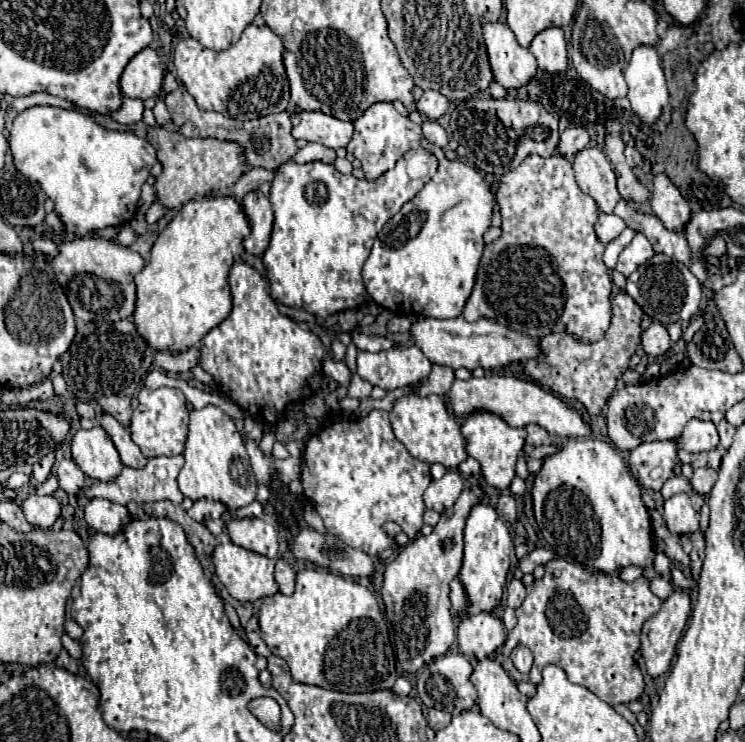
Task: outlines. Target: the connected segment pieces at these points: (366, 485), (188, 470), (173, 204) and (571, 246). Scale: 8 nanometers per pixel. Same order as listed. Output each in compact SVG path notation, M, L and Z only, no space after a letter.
M373 410L369 416L339 416L335 422L325 426L323 430L315 432L305 442L303 452L303 468L301 468L301 484L303 484L303 496L315 506L317 514L323 518L327 532L339 536L347 544L369 552L369 554L381 554L389 546L389 536L383 532L383 522L397 522L403 532L413 540L421 526L423 526L423 492L431 482L429 464L413 458L405 446L395 440L389 414L383 410Z
M209 404L201 410L191 410L189 436L183 456L185 456L185 466L181 468L177 482L179 482L179 490L187 498L219 500L225 502L231 510L243 508L255 500L257 484L245 444L237 432L234 420L221 408Z
M89 112L89 116L97 122L103 124L107 130L121 130L121 132L135 132L137 136L143 136L149 144L155 146L157 150L157 160L163 166L161 176L155 180L155 198L163 208L179 208L187 204L193 198L213 194L217 190L227 190L231 188L237 178L245 172L245 160L239 144L235 142L221 142L213 138L185 138L177 132L167 132L161 126L147 126L145 122L137 122L131 126L119 124L109 116L101 116L95 112Z
M529 156L519 168L503 174L495 198L501 208L503 234L499 240L485 246L477 282L465 304L463 318L471 322L491 318L535 338L543 338L553 332L571 332L585 342L599 340L611 324L609 300L613 282L607 266L603 264L605 244L593 230L599 208L595 200L583 194L577 186L571 162L563 156Z

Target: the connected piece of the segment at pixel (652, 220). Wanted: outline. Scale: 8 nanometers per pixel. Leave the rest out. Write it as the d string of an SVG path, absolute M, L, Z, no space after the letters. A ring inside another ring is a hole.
M621 200L615 207L614 213L623 218L623 222L633 228L635 232L641 232L647 236L655 252L671 256L671 260L679 260L681 264L691 264L691 248L687 248L687 240L681 232L667 230L657 216L641 214L635 208L631 208L625 200Z

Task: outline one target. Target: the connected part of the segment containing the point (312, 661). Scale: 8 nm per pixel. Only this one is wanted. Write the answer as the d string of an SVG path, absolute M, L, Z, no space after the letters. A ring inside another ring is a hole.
M303 570L291 596L281 592L263 598L259 610L261 638L267 648L291 666L295 682L337 692L375 692L391 688L397 672L385 656L389 630L373 592L331 572Z

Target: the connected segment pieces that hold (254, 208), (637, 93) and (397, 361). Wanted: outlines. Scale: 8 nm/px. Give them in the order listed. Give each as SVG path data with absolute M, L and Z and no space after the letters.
M259 190L243 196L239 200L239 204L241 204L243 214L249 220L249 228L251 228L251 234L243 240L243 246L247 252L261 256L265 252L265 248L269 246L269 238L271 238L271 226L273 226L271 204L269 204L267 196L263 196Z
M643 44L633 50L625 70L625 80L629 86L627 98L631 100L633 112L643 122L655 122L669 98L661 58L655 46Z
M411 344L411 346L393 346L391 350L381 350L377 354L371 354L371 352L359 352L357 354L357 374L363 380L367 380L369 384L379 386L387 392L395 390L395 388L409 386L411 382L419 382L429 372L431 372L431 362L427 360L427 356L423 356L423 352L419 352L419 346L415 346L415 344Z

